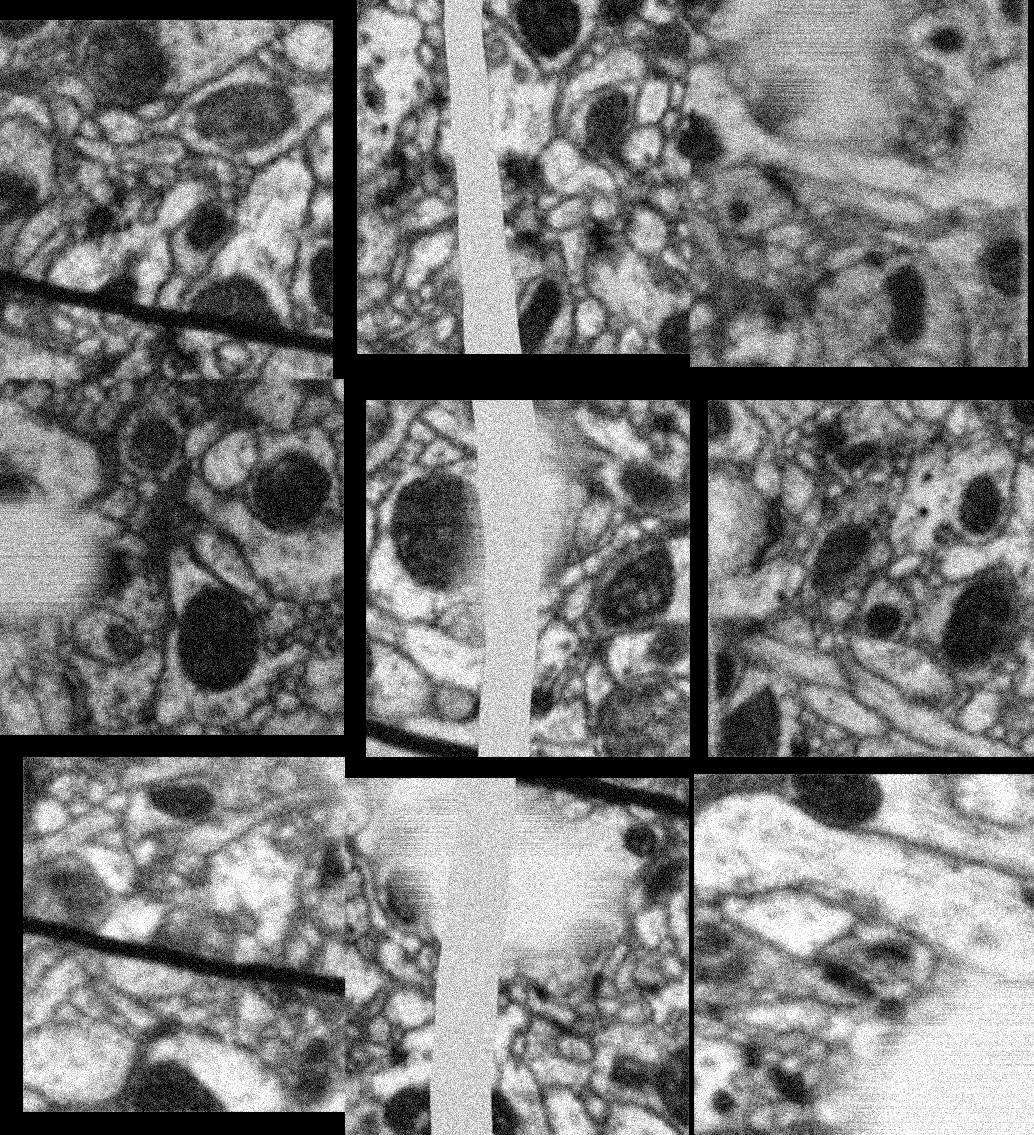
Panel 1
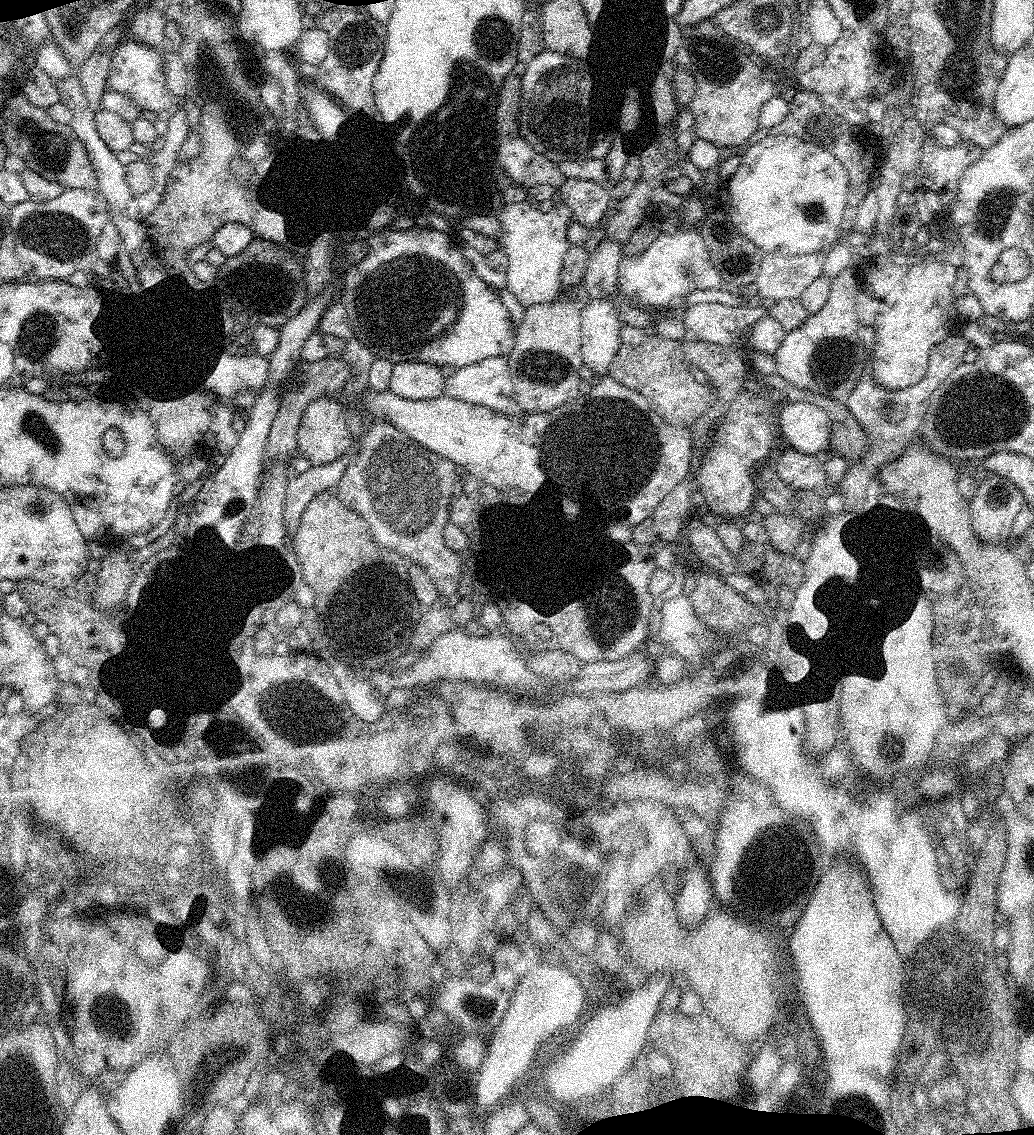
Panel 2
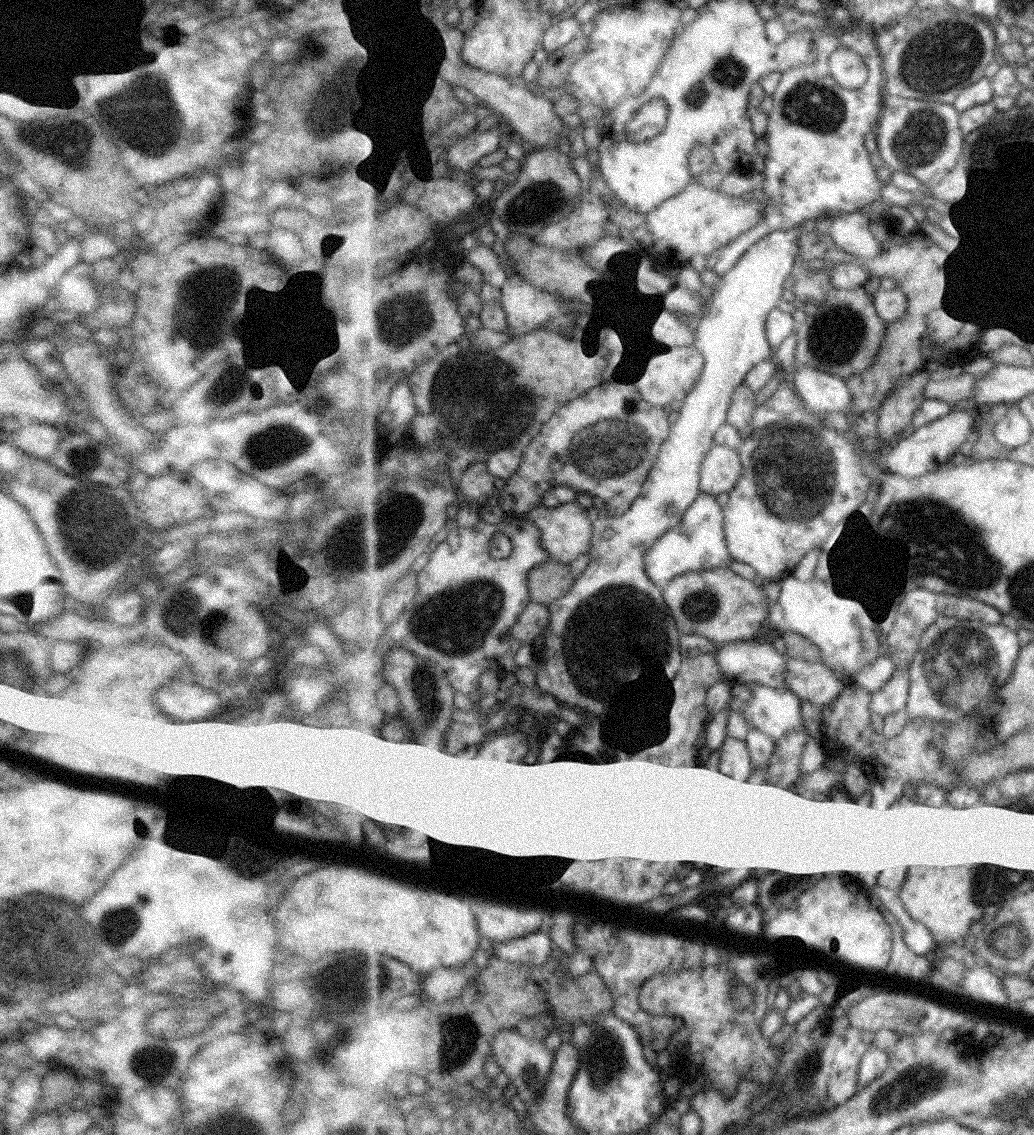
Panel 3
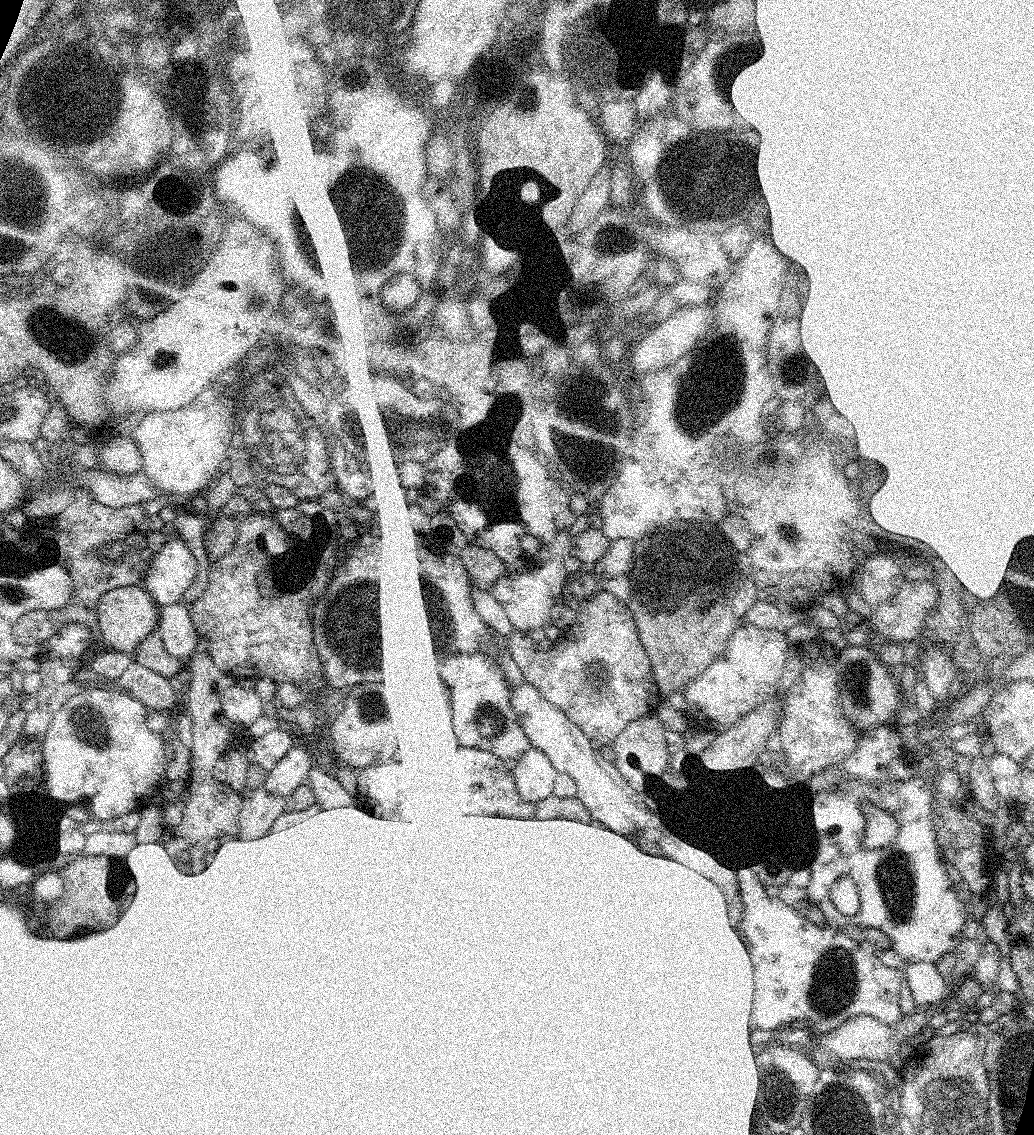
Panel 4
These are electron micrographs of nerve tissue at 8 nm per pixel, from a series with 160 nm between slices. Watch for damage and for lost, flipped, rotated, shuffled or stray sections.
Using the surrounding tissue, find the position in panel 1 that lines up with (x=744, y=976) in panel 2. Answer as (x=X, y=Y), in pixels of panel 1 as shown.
(x=91, y=1070)

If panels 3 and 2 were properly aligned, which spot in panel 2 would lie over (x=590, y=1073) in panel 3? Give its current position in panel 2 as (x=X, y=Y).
(x=997, y=422)

